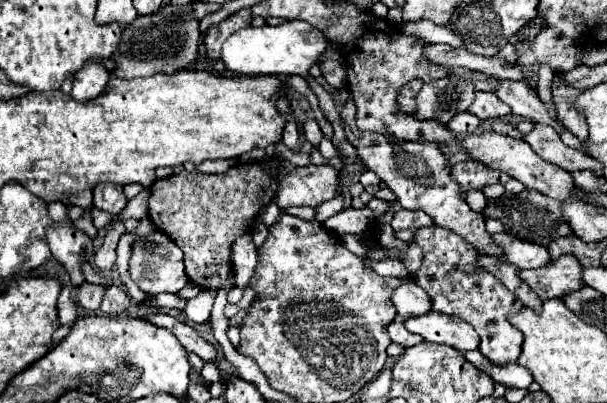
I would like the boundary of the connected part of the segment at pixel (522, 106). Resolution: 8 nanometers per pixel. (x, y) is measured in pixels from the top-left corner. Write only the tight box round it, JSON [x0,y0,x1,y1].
[496,80,562,132]

